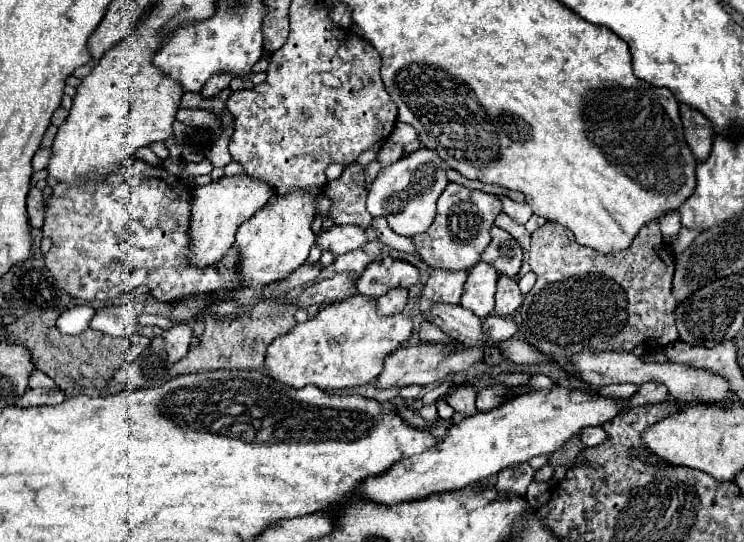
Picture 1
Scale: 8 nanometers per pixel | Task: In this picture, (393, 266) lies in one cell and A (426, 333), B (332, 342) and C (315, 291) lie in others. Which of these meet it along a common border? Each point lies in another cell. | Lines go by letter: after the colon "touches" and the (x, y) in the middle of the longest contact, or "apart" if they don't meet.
A: apart
B: touches (367, 296)
C: touches (357, 285)

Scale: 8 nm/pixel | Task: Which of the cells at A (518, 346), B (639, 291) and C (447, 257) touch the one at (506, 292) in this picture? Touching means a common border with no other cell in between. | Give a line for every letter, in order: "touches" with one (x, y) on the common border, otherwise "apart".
A: apart
B: touches (520, 306)
C: apart

